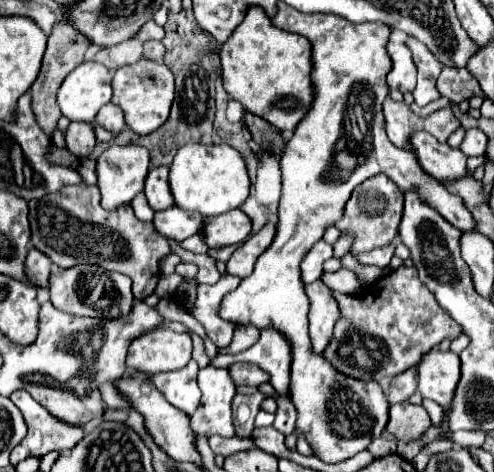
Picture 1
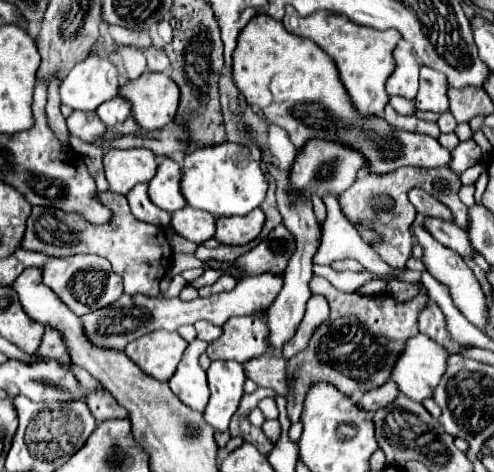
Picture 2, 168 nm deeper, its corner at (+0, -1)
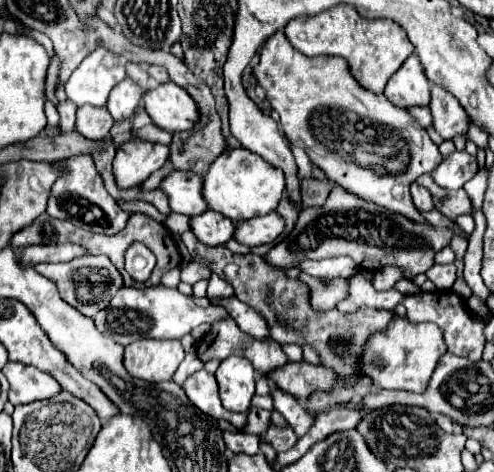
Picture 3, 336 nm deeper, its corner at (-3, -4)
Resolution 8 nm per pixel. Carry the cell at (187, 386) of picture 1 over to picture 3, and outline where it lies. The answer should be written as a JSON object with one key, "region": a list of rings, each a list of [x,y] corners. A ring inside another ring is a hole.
{"region":[[[199,370],[193,376],[189,376],[183,384],[185,394],[189,396],[189,400],[205,414],[213,416],[213,418],[225,419],[229,421],[237,429],[245,426],[247,421],[247,412],[233,413],[227,411],[221,400],[219,400],[219,388],[215,382],[215,376],[209,374],[207,370]]]}

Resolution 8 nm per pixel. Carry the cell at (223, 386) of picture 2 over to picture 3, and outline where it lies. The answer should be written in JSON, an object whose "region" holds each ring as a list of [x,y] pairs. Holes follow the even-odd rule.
{"region":[[[229,356],[221,362],[215,376],[219,382],[223,406],[231,412],[247,412],[255,394],[255,370],[249,360]]]}

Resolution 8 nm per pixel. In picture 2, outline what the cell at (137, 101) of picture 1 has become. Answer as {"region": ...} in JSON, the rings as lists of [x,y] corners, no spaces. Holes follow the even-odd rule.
{"region":[[[142,73],[118,89],[130,101],[132,117],[142,131],[156,131],[174,119],[178,107],[178,85],[166,73]]]}

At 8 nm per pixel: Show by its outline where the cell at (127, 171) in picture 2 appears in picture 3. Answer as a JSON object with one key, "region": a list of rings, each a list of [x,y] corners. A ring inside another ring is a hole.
{"region":[[[131,136],[117,148],[113,172],[119,188],[133,188],[159,170],[169,158],[169,146]]]}

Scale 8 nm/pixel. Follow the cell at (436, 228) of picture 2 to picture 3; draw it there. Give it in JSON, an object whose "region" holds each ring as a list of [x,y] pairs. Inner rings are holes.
{"region":[[[281,30],[275,32],[273,36],[269,36],[269,40],[265,40],[265,44],[263,44],[261,52],[259,52],[259,58],[261,58],[261,60],[259,60],[259,64],[253,68],[253,76],[255,76],[257,84],[261,84],[261,86],[265,88],[267,100],[269,100],[271,108],[279,114],[279,124],[283,126],[283,132],[285,132],[287,140],[289,140],[293,146],[303,148],[303,150],[307,152],[307,156],[311,158],[311,162],[317,164],[317,166],[329,176],[329,180],[337,182],[337,184],[343,186],[345,190],[351,190],[351,192],[355,192],[357,196],[363,196],[365,200],[371,200],[371,202],[375,202],[375,204],[381,204],[381,206],[385,206],[385,208],[389,208],[389,210],[393,210],[393,212],[401,212],[403,216],[409,216],[411,220],[421,220],[421,222],[425,222],[425,220],[421,218],[421,214],[417,212],[417,208],[413,206],[409,184],[415,182],[415,180],[417,180],[419,176],[423,176],[423,174],[431,174],[433,168],[437,168],[437,164],[441,164],[443,156],[439,154],[437,146],[431,142],[431,138],[429,138],[427,134],[425,134],[423,146],[415,146],[415,144],[411,142],[411,136],[409,136],[409,132],[407,132],[407,124],[413,122],[413,116],[409,114],[409,110],[399,108],[399,106],[393,106],[393,104],[385,98],[385,94],[379,94],[379,96],[377,96],[377,94],[365,90],[365,88],[353,78],[353,74],[351,74],[349,64],[347,64],[345,58],[339,58],[339,56],[317,56],[317,58],[307,58],[305,54],[297,52],[297,50],[289,44],[289,40],[285,38],[285,34],[283,34]]]}

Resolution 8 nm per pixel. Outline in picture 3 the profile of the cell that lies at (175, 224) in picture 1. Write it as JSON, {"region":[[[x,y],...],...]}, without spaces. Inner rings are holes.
{"region":[[[207,210],[207,212],[203,212],[203,214],[193,218],[191,230],[195,232],[195,236],[203,244],[219,246],[219,244],[225,244],[225,242],[229,242],[233,238],[235,224],[229,218],[221,216],[219,212]]]}

